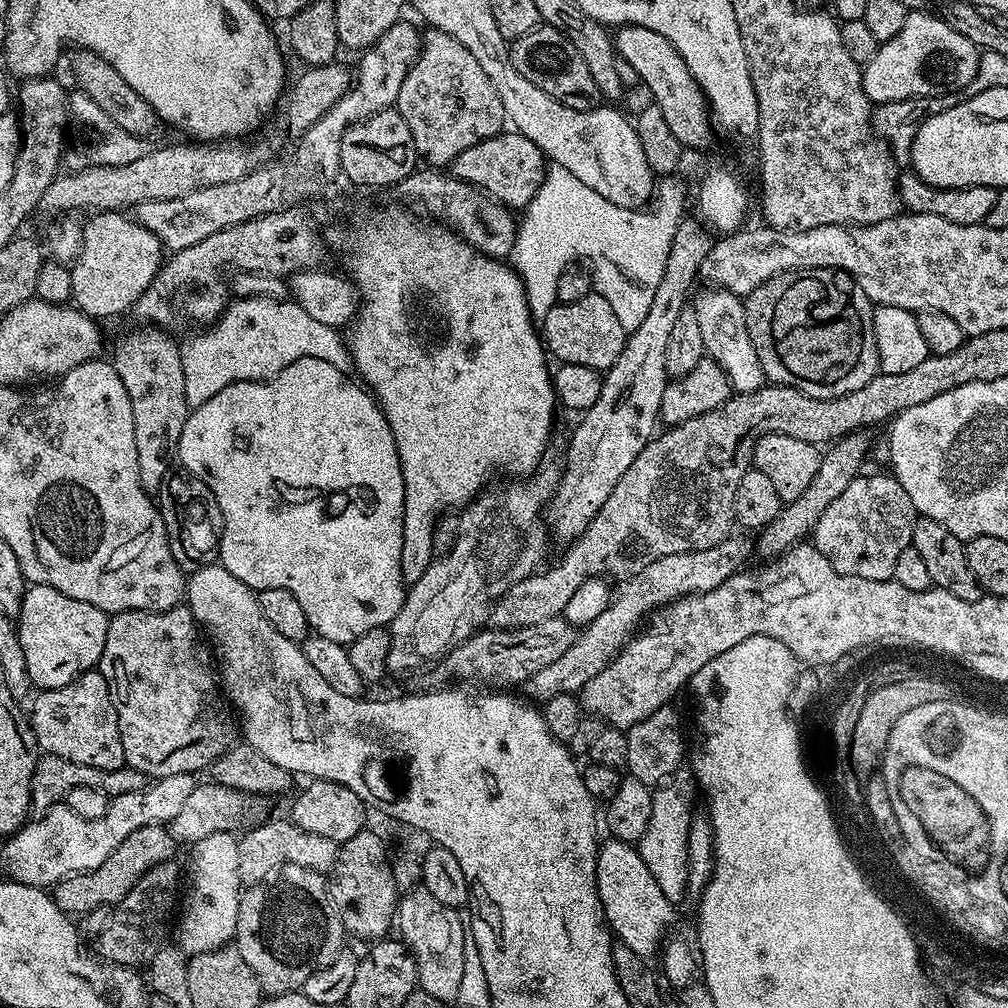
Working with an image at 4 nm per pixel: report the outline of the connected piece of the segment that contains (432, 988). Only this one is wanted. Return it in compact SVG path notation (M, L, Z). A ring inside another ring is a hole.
M423 886L410 889L405 896L403 893L396 905L398 936L416 960L416 983L445 1006L458 1001L458 985L462 982L462 966L466 962L466 924L460 921L460 915L457 909L442 906L442 902L438 902L438 898Z

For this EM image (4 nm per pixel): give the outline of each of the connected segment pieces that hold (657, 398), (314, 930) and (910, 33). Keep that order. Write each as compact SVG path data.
M681 219L676 227L674 242L670 242L670 258L666 258L666 274L662 274L662 282L658 282L658 290L654 290L654 302L650 302L646 322L642 322L638 330L627 333L622 354L618 354L611 368L603 373L604 385L602 394L598 394L598 402L582 413L580 425L572 432L564 474L546 505L546 524L555 539L557 536L563 542L571 542L584 533L594 514L598 514L606 498L610 498L614 486L618 486L622 474L630 470L634 458L638 458L657 435L662 394L670 383L666 370L666 345L670 343L678 314L689 307L688 291L698 280L702 262L714 243L713 233L699 219L688 219Z
M285 864L278 875L243 889L238 906L234 947L242 954L246 966L254 970L261 989L268 994L294 992L303 989L306 978L334 962L334 958L345 947L346 933L334 910L328 893L327 879L321 873L297 864Z
M928 10L909 11L906 26L902 26L902 30L894 34L894 38L879 45L874 58L870 58L870 62L863 65L862 86L873 105L914 100L922 96L943 96L945 92L960 94L974 78L974 74L978 74L981 49L977 48L974 42L970 42L965 35L958 34L953 27L948 26L939 15L931 16L930 13Z

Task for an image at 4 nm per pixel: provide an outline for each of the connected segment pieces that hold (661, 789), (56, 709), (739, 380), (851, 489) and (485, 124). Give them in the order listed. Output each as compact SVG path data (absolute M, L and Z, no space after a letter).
M681 766L676 773L663 784L659 785L652 793L652 805L650 806L650 826L646 826L646 834L642 834L642 838L638 842L638 849L641 854L642 861L650 870L651 877L658 882L659 889L662 894L669 899L673 905L679 905L679 900L683 896L689 895L688 890L688 839L690 838L690 826L694 819L696 808L696 792L698 796L698 785L693 769L688 766Z
M98 670L83 672L61 688L45 688L31 697L30 723L41 753L57 756L98 770L125 767L118 714L112 704L110 686Z
M712 286L709 289L705 296L700 296L697 300L695 297L694 300L698 326L702 329L705 353L724 367L724 373L728 375L728 381L732 383L733 393L756 392L765 387L766 377L758 362L754 342L750 342L750 334L746 330L744 301L724 288Z
M861 474L818 518L810 540L838 574L890 580L902 550L911 545L912 528L917 519L918 513L910 502L910 494L902 490L895 476Z
M428 30L423 33L420 57L406 74L402 90L394 105L410 126L412 145L432 166L451 165L462 150L474 146L491 136L497 136L506 124L498 90L486 78L482 66L450 34Z

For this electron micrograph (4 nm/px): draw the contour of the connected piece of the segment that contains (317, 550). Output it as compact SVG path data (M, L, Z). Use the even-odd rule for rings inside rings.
M298 358L298 362L290 362L286 370L269 380L234 382L226 386L226 390L218 390L218 394L202 402L202 406L189 411L186 426L182 426L182 434L178 438L175 451L178 464L180 460L179 467L206 482L222 510L224 529L220 535L219 563L223 564L226 570L230 570L230 574L234 574L238 582L253 590L290 590L290 594L298 598L298 603L306 614L309 629L315 635L330 638L345 646L362 638L362 634L370 630L388 628L398 610L402 610L406 591L402 578L404 479L398 458L398 446L384 417L384 411L376 403L372 393L348 375L345 369L330 362L322 362L322 358Z

